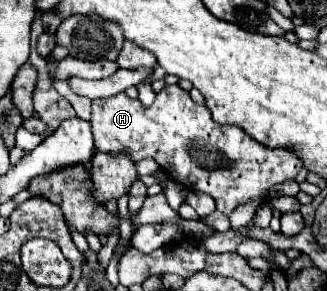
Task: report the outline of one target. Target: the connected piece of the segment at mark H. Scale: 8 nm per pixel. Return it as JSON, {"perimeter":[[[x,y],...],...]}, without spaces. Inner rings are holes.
{"perimeter":[[[165,85],[165,87],[157,93],[157,97],[155,97],[155,101],[153,101],[151,107],[143,107],[139,99],[131,99],[131,97],[127,97],[125,93],[119,93],[119,95],[111,97],[111,99],[95,99],[93,105],[91,105],[91,127],[93,127],[95,147],[97,147],[99,151],[109,153],[109,155],[127,153],[135,163],[141,161],[141,159],[145,159],[145,157],[153,157],[153,159],[159,163],[159,167],[167,173],[169,179],[175,179],[177,183],[183,183],[187,189],[203,191],[203,193],[211,195],[211,197],[215,199],[215,203],[217,203],[217,211],[221,211],[221,213],[225,213],[225,215],[231,215],[235,207],[239,207],[239,205],[243,205],[243,203],[247,203],[247,201],[251,201],[251,199],[261,199],[261,197],[267,193],[269,187],[273,187],[273,185],[277,185],[277,183],[283,183],[283,181],[287,181],[287,179],[295,179],[297,173],[303,169],[303,165],[301,165],[301,161],[299,161],[299,157],[297,157],[295,153],[291,153],[291,151],[287,151],[287,149],[269,149],[269,147],[263,147],[263,145],[257,143],[253,137],[249,137],[247,133],[243,133],[243,129],[237,129],[237,127],[233,127],[233,125],[219,125],[219,123],[215,123],[215,121],[211,119],[211,111],[209,111],[205,105],[195,105],[195,103],[191,101],[191,97],[189,97],[189,91],[183,91],[179,85]]]}

